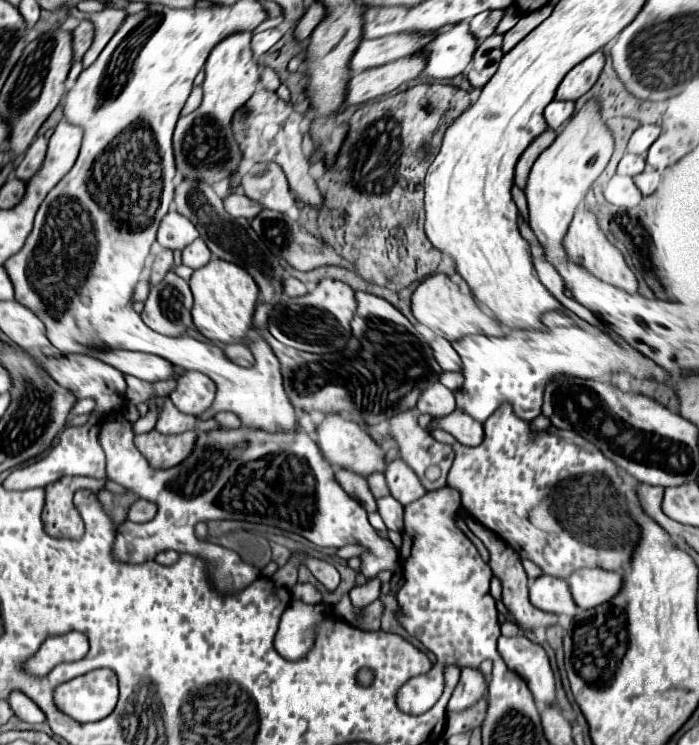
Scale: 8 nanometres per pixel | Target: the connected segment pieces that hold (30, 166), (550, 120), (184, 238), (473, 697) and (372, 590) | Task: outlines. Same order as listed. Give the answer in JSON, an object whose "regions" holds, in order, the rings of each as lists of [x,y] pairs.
{"regions":[[[[38,135],[34,143],[28,147],[22,163],[16,167],[16,177],[28,183],[42,169],[44,159],[46,159],[46,149],[48,149],[48,141],[42,135]]],[[[552,101],[544,109],[544,119],[548,127],[558,129],[562,123],[566,123],[574,113],[574,101]]],[[[170,211],[166,215],[166,219],[162,219],[160,229],[158,229],[158,243],[166,249],[184,249],[188,247],[194,239],[198,239],[198,231],[196,227],[182,215],[178,215],[176,211]]],[[[462,669],[460,681],[448,701],[448,713],[460,713],[476,705],[486,695],[486,681],[478,669]]],[[[368,579],[366,585],[358,585],[358,587],[354,587],[354,589],[350,591],[350,599],[352,599],[352,603],[354,603],[356,607],[364,607],[364,605],[376,601],[378,591],[380,591],[378,581],[376,581],[376,579]]]]}

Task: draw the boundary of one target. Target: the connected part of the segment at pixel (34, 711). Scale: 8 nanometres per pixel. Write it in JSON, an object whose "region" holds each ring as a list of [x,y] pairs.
{"region":[[[14,691],[14,695],[10,695],[10,707],[14,715],[26,723],[42,723],[46,719],[36,703],[26,699],[26,695],[20,695],[20,691]]]}

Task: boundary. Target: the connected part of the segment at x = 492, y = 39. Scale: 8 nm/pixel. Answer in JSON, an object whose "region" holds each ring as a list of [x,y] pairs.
{"region":[[[494,33],[478,45],[478,49],[466,69],[466,77],[474,87],[484,87],[490,81],[490,77],[496,73],[498,63],[504,57],[502,41],[504,41],[504,37],[500,33]]]}

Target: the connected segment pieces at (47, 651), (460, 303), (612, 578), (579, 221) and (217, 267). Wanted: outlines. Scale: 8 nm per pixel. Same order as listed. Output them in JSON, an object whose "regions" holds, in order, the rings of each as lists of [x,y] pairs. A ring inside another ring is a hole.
{"regions":[[[[70,631],[64,635],[50,635],[36,651],[38,659],[44,659],[44,675],[62,661],[78,661],[88,651],[88,637],[80,631]]],[[[442,273],[426,277],[416,287],[416,291],[412,293],[412,315],[414,315],[414,319],[418,323],[426,325],[434,335],[444,337],[450,343],[464,337],[464,335],[474,335],[474,333],[480,333],[480,335],[504,335],[502,327],[496,321],[492,323],[492,319],[480,307],[476,309],[476,303],[472,299],[472,295],[460,293],[458,285],[454,285]]],[[[600,567],[578,569],[568,577],[568,585],[574,603],[580,609],[590,609],[614,597],[614,591],[618,591],[622,585],[622,575],[618,571],[606,571]]],[[[578,207],[572,223],[570,223],[570,231],[566,235],[566,253],[576,261],[576,263],[582,263],[590,273],[594,273],[598,279],[614,285],[614,287],[620,287],[628,293],[636,293],[638,291],[638,279],[636,275],[632,273],[630,265],[626,263],[622,251],[608,241],[608,237],[604,235],[600,223],[598,223],[598,217],[588,211],[586,207]]],[[[212,259],[206,267],[200,267],[190,277],[190,289],[194,295],[192,319],[196,329],[212,343],[236,343],[244,341],[250,327],[252,315],[258,299],[258,287],[242,267],[234,263],[226,263],[222,259]]]]}

